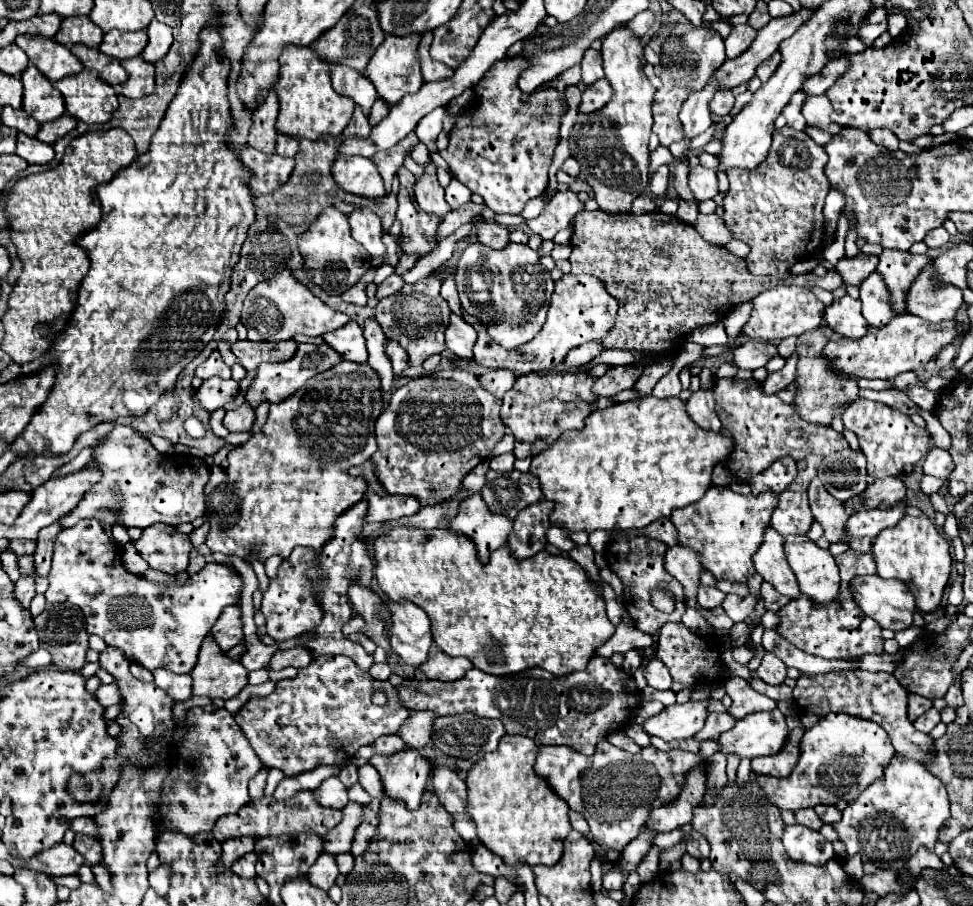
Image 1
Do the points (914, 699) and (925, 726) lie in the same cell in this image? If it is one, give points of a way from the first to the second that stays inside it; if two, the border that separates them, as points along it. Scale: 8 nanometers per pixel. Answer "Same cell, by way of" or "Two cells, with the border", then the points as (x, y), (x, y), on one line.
Two cells, with the border (913, 723), (915, 723), (919, 716), (922, 716), (933, 707)

